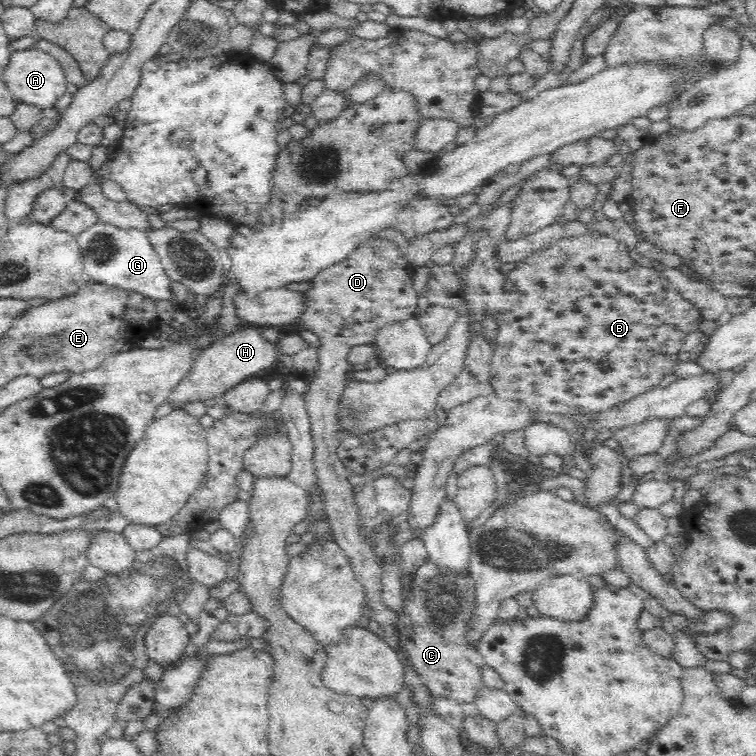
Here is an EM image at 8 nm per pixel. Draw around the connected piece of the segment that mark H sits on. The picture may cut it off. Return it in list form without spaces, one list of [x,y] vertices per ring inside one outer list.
[[[246,327],[230,335],[229,338],[206,347],[196,359],[192,370],[170,390],[170,394],[163,402],[173,406],[175,410],[182,410],[193,402],[222,398],[227,390],[244,382],[252,374],[274,367],[280,355],[278,345],[260,335],[257,329],[258,327]]]

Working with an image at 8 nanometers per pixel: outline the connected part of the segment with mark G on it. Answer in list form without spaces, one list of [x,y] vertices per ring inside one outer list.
[[[97,223],[75,239],[82,253],[84,272],[91,278],[91,282],[137,292],[151,299],[171,300],[171,280],[146,231]]]

